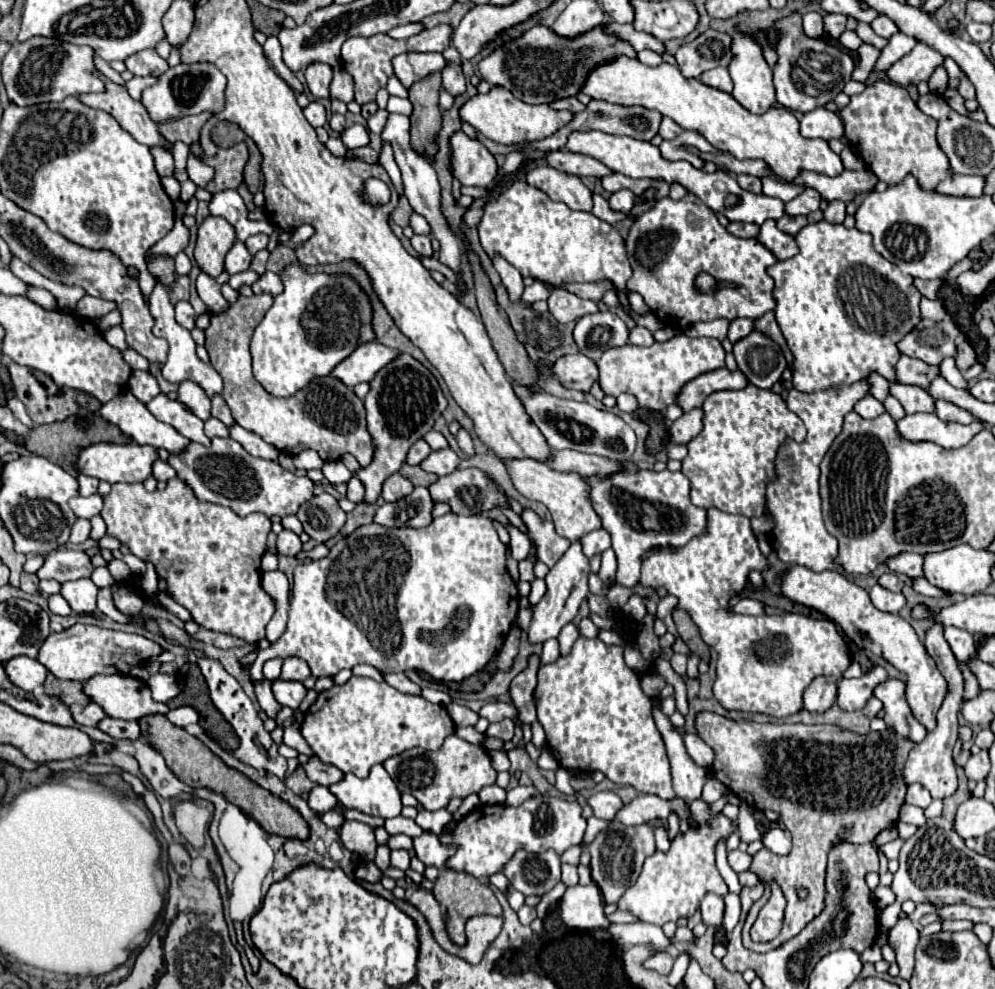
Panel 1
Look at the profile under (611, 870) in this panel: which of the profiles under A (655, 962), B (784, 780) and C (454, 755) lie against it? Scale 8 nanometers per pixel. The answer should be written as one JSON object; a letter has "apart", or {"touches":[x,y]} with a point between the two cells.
{"A":"apart","B":"apart","C":"apart"}

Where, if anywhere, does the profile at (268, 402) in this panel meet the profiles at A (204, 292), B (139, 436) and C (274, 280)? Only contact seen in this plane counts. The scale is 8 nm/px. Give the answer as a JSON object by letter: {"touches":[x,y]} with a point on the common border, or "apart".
{"A":{"touches":[220,312]},"B":"apart","C":{"touches":[264,292]}}

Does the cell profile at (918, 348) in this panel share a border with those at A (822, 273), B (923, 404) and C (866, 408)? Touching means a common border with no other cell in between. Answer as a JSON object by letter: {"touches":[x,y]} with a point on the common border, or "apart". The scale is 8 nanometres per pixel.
{"A":{"touches":[904,335]},"B":"apart","C":"apart"}

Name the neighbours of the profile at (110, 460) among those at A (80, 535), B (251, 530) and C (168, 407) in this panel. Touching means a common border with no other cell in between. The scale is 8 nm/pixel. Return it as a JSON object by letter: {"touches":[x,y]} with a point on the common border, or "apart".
{"A":"apart","B":{"touches":[127,483]},"C":"apart"}

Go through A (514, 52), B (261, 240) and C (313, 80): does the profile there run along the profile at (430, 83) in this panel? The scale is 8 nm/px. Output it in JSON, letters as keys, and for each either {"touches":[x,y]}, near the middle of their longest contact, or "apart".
{"A":"apart","B":"apart","C":"apart"}

